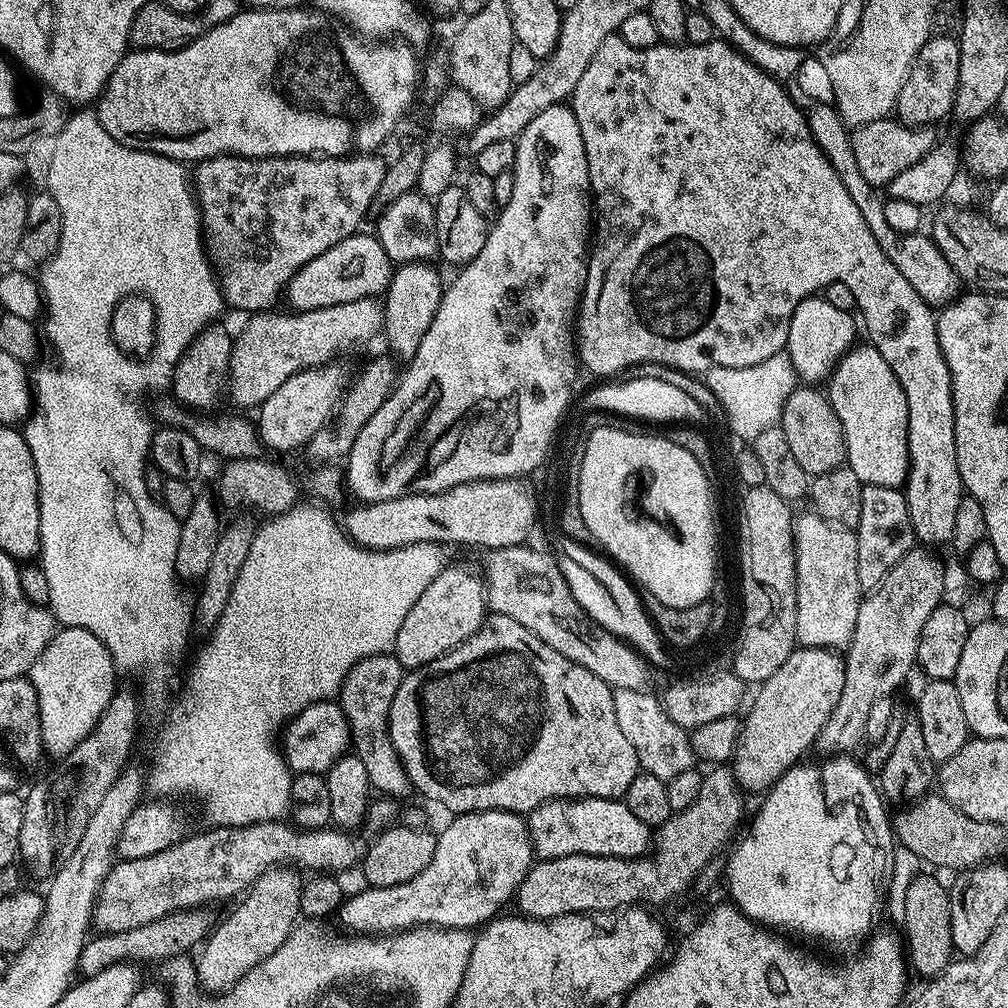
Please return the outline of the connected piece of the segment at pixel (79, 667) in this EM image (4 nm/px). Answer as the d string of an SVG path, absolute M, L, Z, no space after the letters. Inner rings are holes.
M61 627L46 646L46 650L38 654L26 675L38 694L38 714L44 751L49 757L52 755L56 756L55 758L68 756L70 750L74 750L74 746L78 746L78 742L82 742L82 738L86 738L86 734L94 730L98 718L104 713L106 706L110 706L110 698L114 698L118 690L118 669L110 658L110 650L106 650L106 646L102 646L102 642L98 642L98 638L90 634L90 630L81 628Z

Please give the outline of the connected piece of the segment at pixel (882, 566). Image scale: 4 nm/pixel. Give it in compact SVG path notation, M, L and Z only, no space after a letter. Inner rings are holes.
M865 484L861 492L862 512L854 527L858 550L858 582L861 589L871 590L884 581L886 574L890 574L890 570L902 562L907 552L912 551L917 538L910 522L908 503L900 488Z

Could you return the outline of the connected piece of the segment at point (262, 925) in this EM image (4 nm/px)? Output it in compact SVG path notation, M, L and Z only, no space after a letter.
M277 866L266 870L235 905L237 908L225 920L221 919L217 923L203 945L204 953L200 960L195 961L196 979L205 993L219 994L228 991L251 968L270 958L270 954L274 954L274 950L278 950L278 946L286 942L301 919L301 883L301 873L291 866Z

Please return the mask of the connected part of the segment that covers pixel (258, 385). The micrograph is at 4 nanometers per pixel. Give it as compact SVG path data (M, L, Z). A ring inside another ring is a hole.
M367 296L354 302L342 302L325 308L315 308L309 312L293 311L292 316L283 316L277 310L265 310L247 317L248 325L239 333L235 333L232 342L232 353L228 359L226 392L240 408L259 409L260 405L294 374L307 368L318 368L321 364L331 364L337 358L344 358L347 352L368 344L381 335L384 327L384 306L379 299Z

